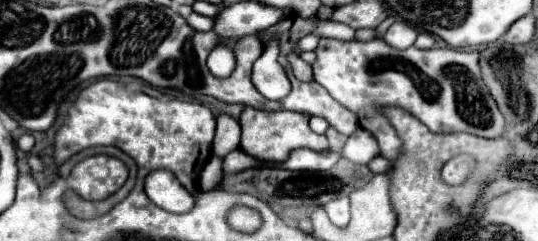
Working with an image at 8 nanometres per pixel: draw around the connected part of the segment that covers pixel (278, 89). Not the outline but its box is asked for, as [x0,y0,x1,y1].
[251,36,291,100]

